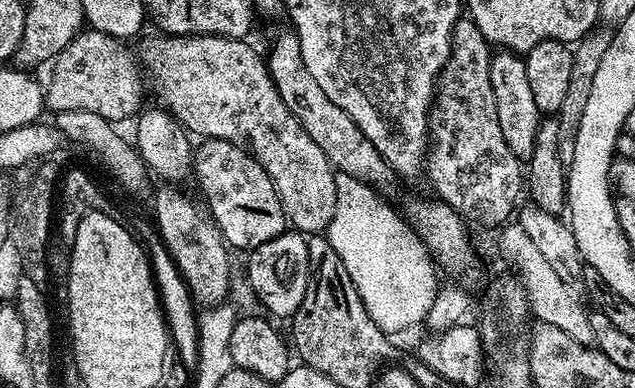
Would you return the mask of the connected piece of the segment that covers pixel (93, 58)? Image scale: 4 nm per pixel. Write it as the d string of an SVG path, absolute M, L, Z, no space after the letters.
M82 30L52 61L53 77L44 89L44 103L54 113L90 111L110 122L136 117L143 107L141 72L122 41L102 32Z

